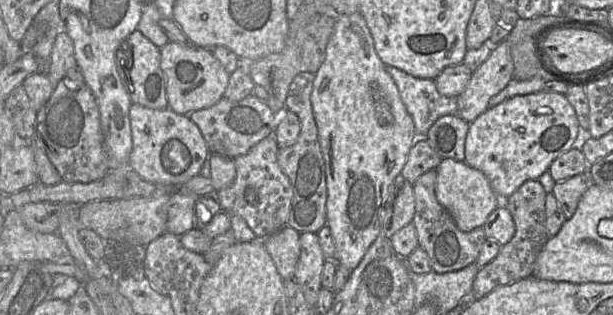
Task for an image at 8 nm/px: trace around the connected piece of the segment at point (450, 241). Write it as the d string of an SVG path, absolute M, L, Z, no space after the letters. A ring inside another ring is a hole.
M431 169L421 174L412 184L415 196L415 213L412 223L417 231L418 246L428 254L432 271L436 273L454 272L476 263L487 237L483 227L463 232L456 226L451 214L436 198L435 182L436 170Z

